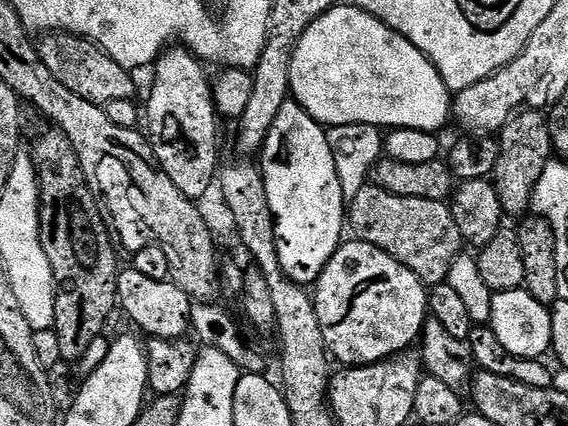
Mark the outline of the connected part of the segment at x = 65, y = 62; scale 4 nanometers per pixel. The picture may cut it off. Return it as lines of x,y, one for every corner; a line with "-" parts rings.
46,32
37,39
36,45
44,68
48,68
48,72
52,72
52,76
60,80
64,88
68,88
68,92
76,92
76,96
99,104
112,100
131,100
135,97
135,75
127,67
116,64
112,56
95,46
90,39
65,32

